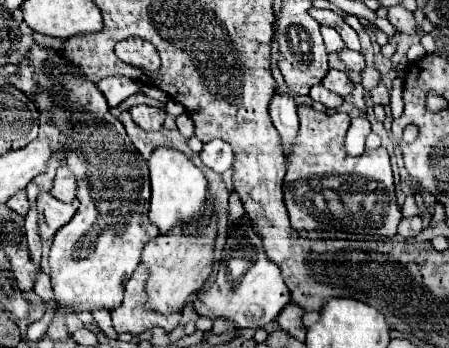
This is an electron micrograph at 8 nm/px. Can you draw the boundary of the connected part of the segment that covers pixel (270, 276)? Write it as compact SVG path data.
M245 214L239 224L231 226L227 236L219 272L215 282L203 290L195 300L195 310L201 316L229 318L237 322L237 328L263 328L279 316L279 312L291 302L291 292L279 272L279 266L271 262L263 250L263 240L255 232L251 218Z

